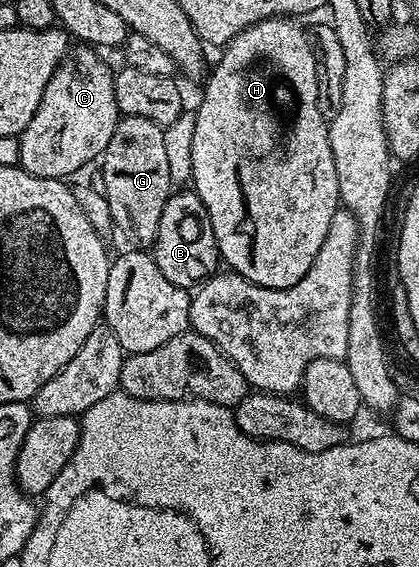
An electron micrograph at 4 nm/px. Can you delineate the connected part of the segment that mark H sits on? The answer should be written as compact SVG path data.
M287 17L263 19L251 27L246 27L239 36L222 48L223 56L219 64L211 71L207 84L203 87L203 96L199 99L199 108L194 108L196 125L192 141L192 173L190 182L196 195L201 197L205 209L209 213L209 221L213 225L215 240L219 246L219 257L227 263L232 272L262 287L285 289L297 285L305 273L309 273L309 265L323 250L325 233L329 233L329 225L333 222L333 213L341 210L339 201L339 182L337 181L337 165L333 165L333 149L329 145L329 119L319 108L321 103L321 63L312 40L298 27L298 22Z

